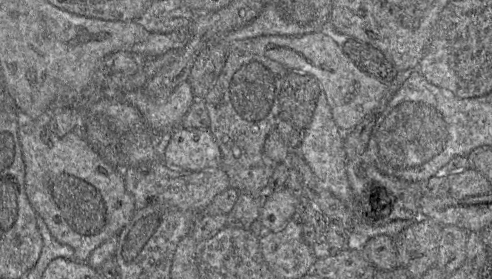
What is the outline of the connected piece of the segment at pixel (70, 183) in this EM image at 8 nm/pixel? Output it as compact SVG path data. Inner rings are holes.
M49 114L38 119L18 116L18 138L25 167L25 192L33 209L46 223L52 236L73 248L75 260L86 262L92 251L119 232L131 221L135 211L133 196L125 187L122 170L107 163L87 142L81 130L59 137L48 127Z

